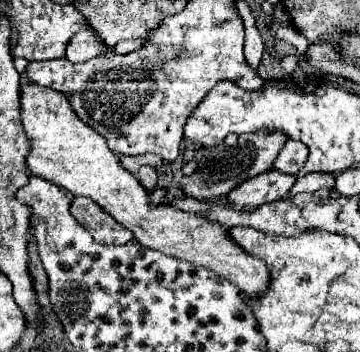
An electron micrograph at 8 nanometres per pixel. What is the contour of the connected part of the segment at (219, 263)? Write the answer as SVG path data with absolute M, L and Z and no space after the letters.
M37 83L21 85L21 121L31 139L27 167L33 175L53 181L73 195L93 199L109 215L113 215L115 221L131 229L135 239L149 249L211 269L243 289L247 295L257 297L267 289L267 267L257 257L243 253L243 249L239 249L239 245L227 237L227 229L223 225L205 221L195 213L177 211L173 207L151 207L147 191L139 179L119 165L117 155L107 147L105 139L97 131L83 125L63 93Z

